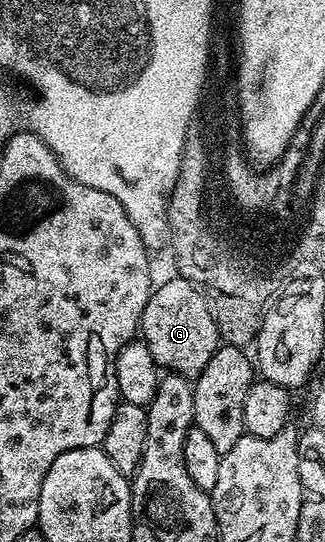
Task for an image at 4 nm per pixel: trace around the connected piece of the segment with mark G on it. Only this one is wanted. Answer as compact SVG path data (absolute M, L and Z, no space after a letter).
M177 274L172 278L161 284L159 281L153 287L142 310L139 335L161 369L195 378L206 370L206 362L214 358L216 349L220 347L220 332L205 293Z

